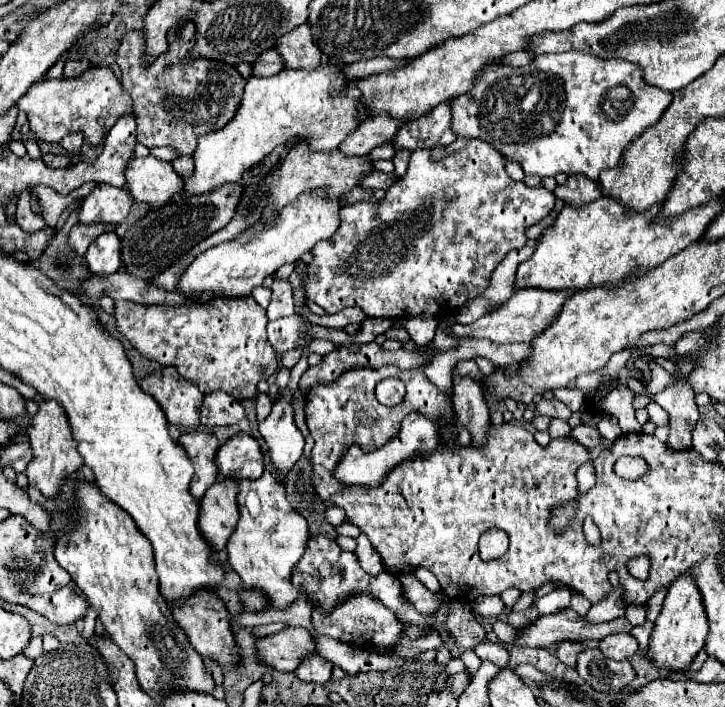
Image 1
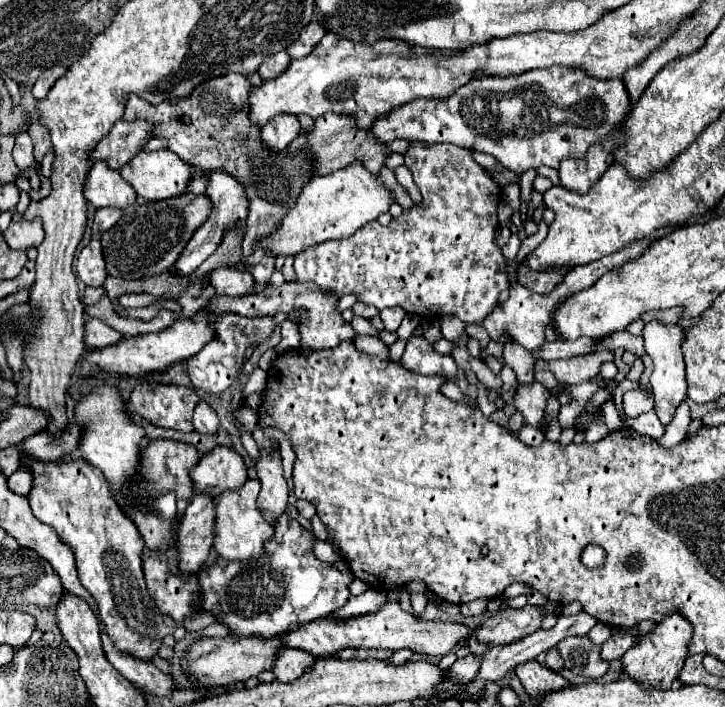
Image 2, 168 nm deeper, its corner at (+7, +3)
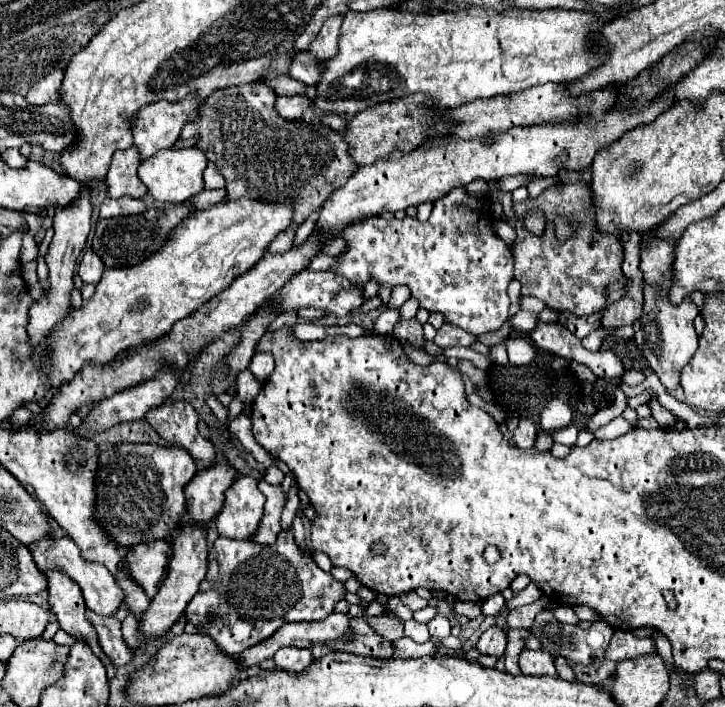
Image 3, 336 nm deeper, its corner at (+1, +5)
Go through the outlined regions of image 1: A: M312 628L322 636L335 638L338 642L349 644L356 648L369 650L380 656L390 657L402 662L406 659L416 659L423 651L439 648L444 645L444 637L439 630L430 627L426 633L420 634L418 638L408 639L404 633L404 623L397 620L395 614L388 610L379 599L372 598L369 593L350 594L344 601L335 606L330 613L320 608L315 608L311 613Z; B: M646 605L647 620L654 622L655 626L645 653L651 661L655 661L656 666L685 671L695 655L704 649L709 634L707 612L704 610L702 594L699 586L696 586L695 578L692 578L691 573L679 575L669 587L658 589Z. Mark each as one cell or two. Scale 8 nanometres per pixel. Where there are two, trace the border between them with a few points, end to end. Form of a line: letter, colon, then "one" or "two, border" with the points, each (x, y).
A: one
B: two, border (668, 587), (662, 601), (662, 608), (654, 620), (655, 622)

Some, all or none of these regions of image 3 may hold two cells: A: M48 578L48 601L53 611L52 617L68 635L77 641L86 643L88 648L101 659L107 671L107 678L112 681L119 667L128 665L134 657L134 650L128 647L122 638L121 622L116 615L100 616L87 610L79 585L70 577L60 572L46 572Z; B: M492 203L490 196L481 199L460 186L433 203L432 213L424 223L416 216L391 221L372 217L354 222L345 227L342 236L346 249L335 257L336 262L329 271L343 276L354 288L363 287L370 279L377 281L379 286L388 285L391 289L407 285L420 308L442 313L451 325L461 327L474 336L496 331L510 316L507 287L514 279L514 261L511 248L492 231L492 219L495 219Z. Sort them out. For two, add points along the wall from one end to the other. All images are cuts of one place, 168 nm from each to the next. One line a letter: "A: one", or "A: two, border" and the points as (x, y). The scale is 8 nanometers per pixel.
A: two, border (87, 610), (85, 615), (96, 633), (101, 650), (117, 667)
B: one

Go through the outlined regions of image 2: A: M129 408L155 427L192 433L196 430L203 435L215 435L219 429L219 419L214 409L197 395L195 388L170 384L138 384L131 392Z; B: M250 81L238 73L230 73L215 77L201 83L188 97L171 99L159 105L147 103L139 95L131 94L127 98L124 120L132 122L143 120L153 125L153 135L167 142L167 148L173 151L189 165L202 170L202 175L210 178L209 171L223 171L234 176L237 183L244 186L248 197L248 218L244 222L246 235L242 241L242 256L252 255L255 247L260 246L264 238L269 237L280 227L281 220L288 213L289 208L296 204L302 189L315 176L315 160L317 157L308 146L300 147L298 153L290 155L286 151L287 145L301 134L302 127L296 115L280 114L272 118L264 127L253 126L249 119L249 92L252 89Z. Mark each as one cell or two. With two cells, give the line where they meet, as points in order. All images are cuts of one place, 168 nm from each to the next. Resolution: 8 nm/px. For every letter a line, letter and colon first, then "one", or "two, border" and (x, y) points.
A: two, border (200, 399), (192, 414), (192, 426), (194, 429)
B: two, border (261, 128), (260, 137), (270, 149), (277, 151), (285, 150)

